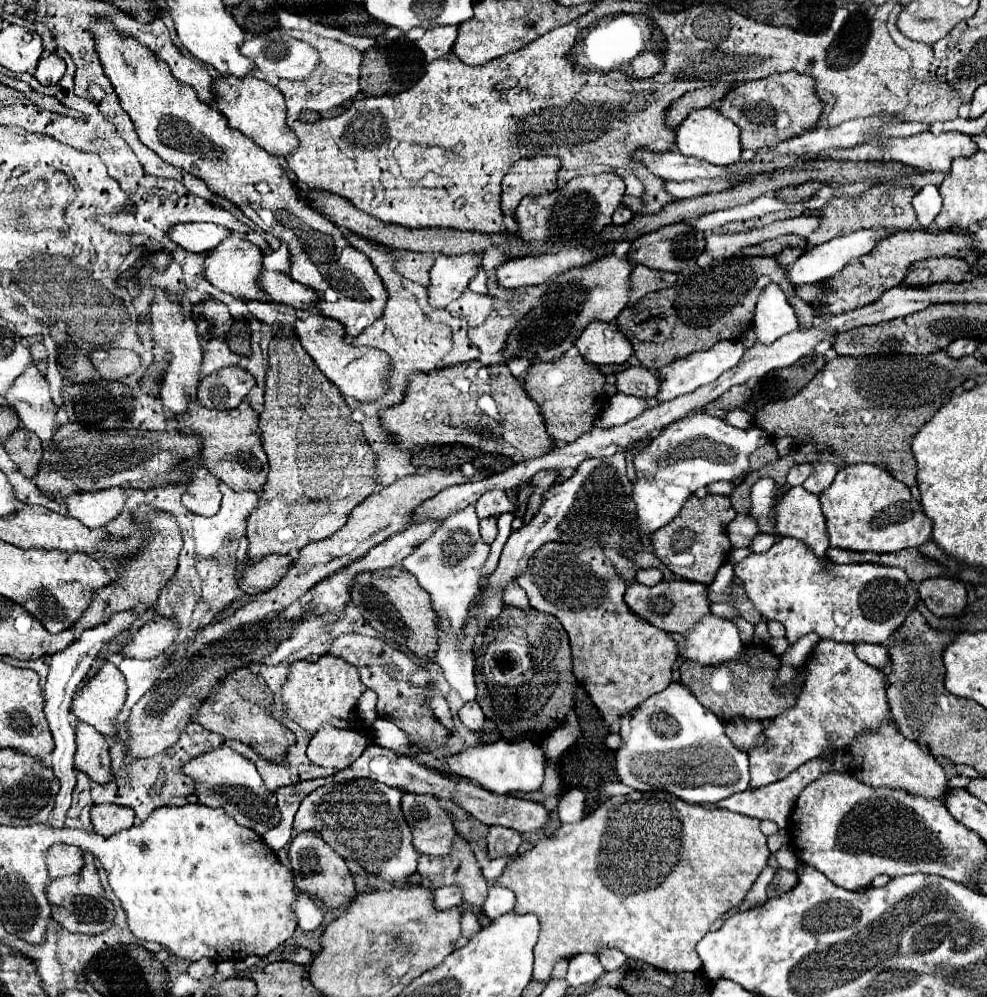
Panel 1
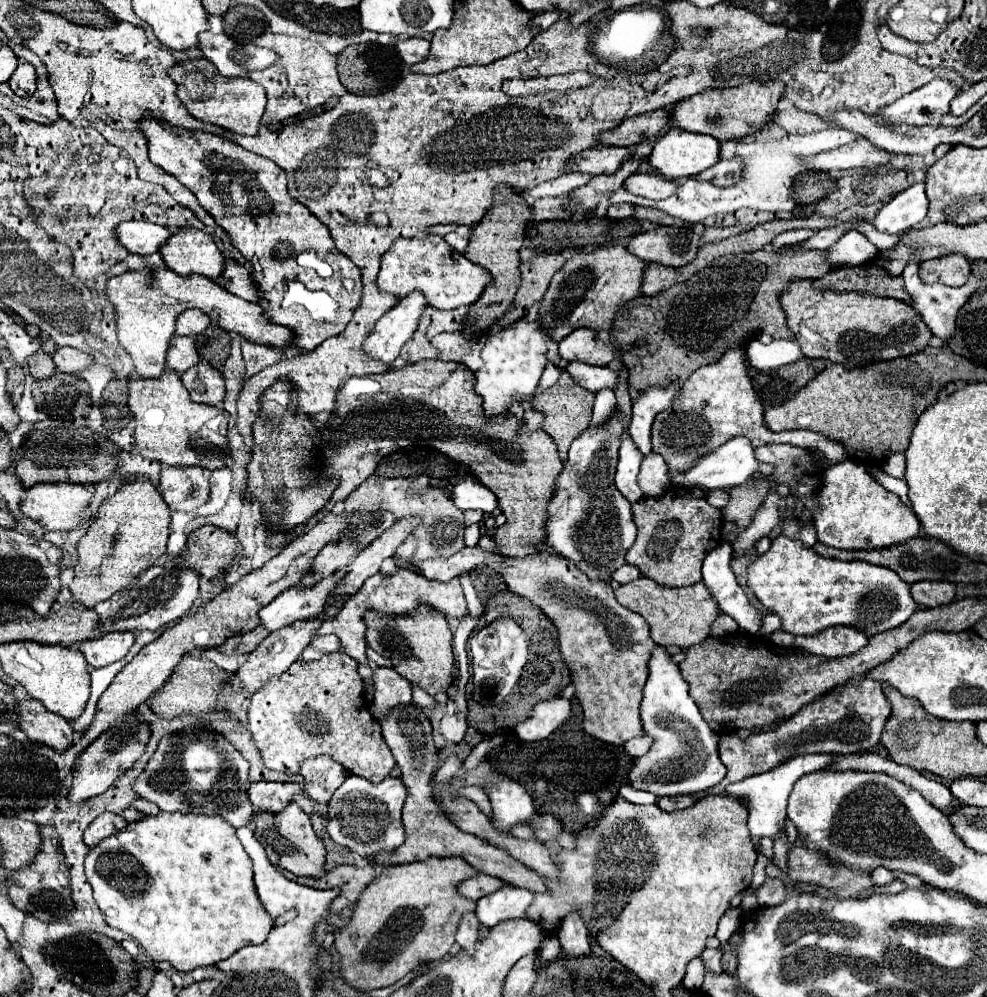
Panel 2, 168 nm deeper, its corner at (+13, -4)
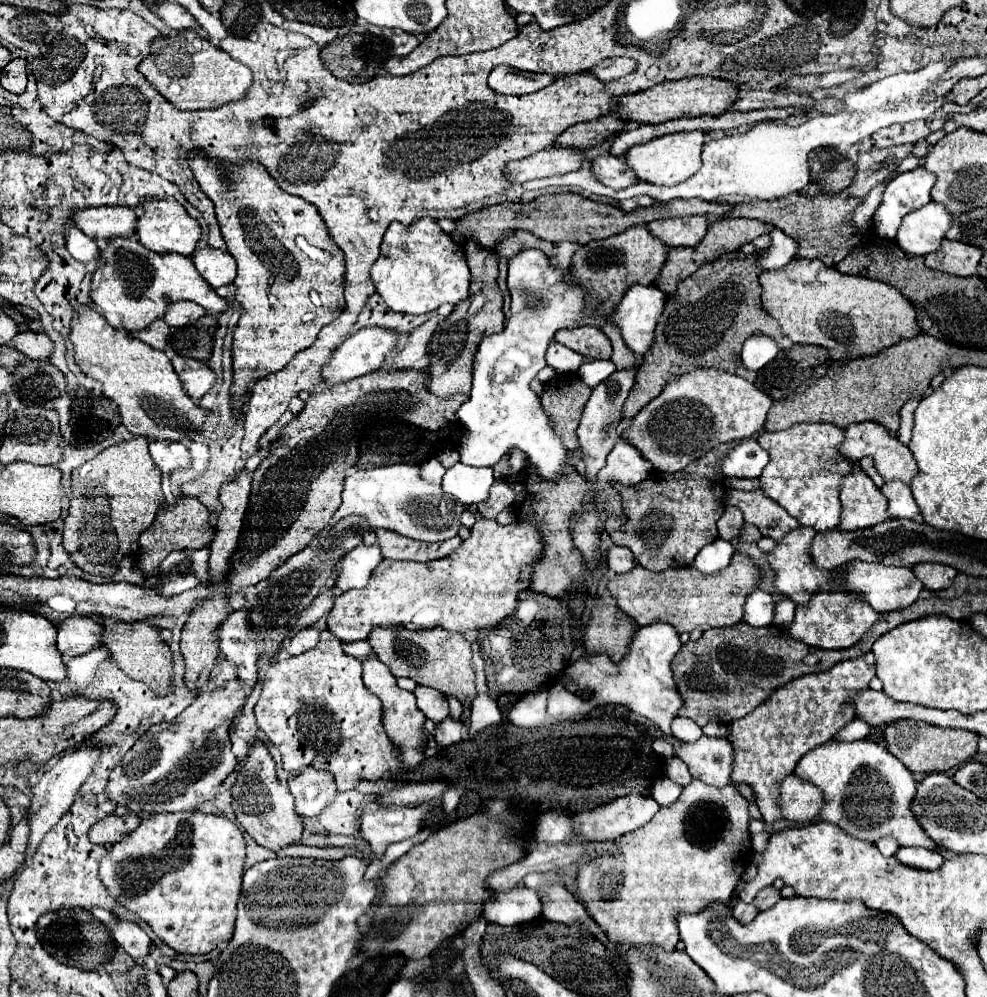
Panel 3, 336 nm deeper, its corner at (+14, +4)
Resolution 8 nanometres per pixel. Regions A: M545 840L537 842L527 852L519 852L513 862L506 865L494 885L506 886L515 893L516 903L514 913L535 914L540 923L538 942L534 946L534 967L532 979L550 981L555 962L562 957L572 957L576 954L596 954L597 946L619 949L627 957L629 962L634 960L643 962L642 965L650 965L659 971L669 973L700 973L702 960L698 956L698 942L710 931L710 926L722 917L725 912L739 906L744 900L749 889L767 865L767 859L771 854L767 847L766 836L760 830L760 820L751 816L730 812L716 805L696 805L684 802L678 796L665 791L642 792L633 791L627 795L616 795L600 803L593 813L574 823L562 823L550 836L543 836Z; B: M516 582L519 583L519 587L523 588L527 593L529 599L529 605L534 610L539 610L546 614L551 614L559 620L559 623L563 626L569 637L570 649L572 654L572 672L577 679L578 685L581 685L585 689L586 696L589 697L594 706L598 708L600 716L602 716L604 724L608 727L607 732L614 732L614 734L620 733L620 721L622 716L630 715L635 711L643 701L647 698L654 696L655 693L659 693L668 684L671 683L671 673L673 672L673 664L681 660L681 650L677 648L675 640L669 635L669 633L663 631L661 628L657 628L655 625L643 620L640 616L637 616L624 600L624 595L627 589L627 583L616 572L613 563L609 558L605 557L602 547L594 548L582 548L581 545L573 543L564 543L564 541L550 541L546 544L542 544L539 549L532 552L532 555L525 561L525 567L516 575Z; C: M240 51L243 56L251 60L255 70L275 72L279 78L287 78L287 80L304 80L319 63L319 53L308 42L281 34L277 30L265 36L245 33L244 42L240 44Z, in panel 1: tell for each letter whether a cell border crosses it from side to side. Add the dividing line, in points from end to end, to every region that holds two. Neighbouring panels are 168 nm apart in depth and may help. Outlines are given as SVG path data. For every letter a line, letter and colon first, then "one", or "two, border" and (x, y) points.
A: one
B: one
C: one

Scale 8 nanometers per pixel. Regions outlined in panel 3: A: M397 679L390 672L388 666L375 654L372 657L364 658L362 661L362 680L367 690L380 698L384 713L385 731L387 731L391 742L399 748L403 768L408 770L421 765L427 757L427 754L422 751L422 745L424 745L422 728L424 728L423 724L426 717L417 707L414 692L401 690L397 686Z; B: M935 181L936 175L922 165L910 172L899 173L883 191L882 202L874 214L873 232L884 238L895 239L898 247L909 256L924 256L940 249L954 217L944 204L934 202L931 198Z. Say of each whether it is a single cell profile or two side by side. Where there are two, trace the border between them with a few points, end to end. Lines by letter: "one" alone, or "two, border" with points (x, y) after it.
A: one
B: two, border (932, 199), (909, 211), (902, 218), (895, 238)

